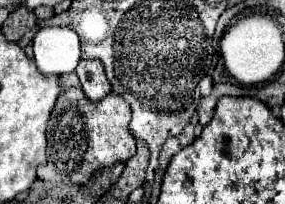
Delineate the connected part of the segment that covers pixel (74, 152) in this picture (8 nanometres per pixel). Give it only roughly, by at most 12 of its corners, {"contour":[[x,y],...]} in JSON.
{"contour":[[62,91],[38,177],[82,185],[128,161],[130,105]]}

